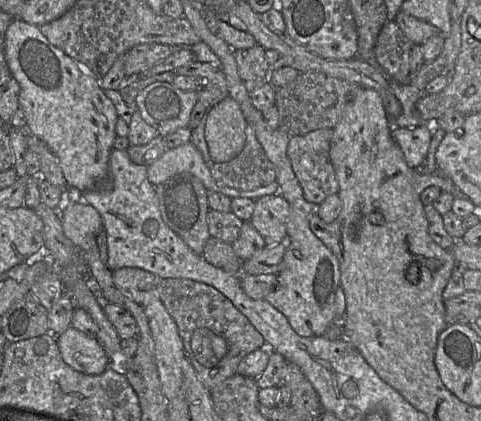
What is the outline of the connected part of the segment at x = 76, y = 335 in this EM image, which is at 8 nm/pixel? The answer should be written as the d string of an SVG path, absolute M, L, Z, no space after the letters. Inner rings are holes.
M71 325L56 337L66 364L87 375L99 375L109 367L109 358L96 337L90 337Z

